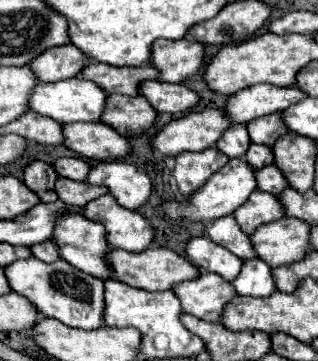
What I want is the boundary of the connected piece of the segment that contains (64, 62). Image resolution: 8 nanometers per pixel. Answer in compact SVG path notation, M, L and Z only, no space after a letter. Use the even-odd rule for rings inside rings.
M74 44L50 48L44 54L40 54L30 68L38 76L40 82L58 82L64 78L80 76L80 72L88 66L88 56L78 52Z

